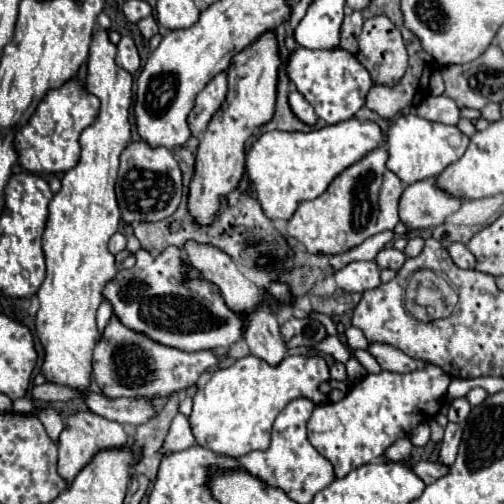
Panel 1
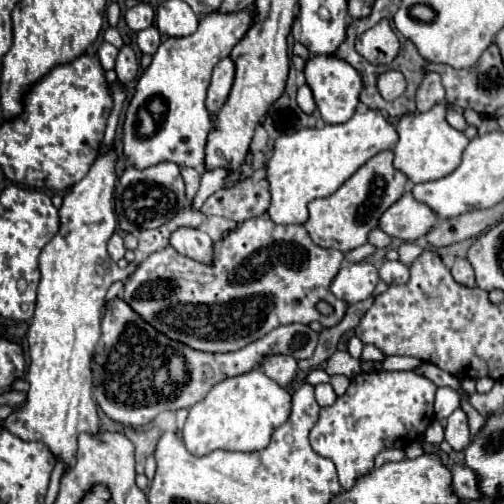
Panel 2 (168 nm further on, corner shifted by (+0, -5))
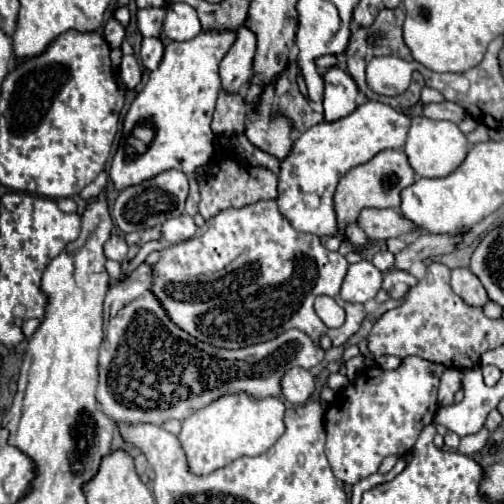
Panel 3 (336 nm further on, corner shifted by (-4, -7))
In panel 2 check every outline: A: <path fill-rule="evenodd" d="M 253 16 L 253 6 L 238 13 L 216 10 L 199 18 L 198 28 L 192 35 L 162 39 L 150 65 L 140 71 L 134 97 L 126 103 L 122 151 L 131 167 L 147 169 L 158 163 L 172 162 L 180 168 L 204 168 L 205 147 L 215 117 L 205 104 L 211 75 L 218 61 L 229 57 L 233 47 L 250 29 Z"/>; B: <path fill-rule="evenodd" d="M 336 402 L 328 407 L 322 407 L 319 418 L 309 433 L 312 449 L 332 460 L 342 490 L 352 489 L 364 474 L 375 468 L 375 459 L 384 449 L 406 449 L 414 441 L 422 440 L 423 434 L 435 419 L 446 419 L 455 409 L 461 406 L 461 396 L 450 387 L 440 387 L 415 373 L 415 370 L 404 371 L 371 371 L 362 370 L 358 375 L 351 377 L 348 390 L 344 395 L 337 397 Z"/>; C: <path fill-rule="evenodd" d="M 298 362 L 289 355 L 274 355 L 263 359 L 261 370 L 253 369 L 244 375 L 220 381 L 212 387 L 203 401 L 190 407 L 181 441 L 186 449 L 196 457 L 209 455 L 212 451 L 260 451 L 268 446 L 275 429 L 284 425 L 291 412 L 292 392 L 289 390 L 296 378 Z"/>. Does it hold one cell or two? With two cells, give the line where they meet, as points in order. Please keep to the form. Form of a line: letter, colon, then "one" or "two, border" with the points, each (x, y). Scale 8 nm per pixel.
A: one
B: two, border (437, 388), (433, 406), (435, 418)
C: two, border (262, 369), (267, 376), (288, 389)

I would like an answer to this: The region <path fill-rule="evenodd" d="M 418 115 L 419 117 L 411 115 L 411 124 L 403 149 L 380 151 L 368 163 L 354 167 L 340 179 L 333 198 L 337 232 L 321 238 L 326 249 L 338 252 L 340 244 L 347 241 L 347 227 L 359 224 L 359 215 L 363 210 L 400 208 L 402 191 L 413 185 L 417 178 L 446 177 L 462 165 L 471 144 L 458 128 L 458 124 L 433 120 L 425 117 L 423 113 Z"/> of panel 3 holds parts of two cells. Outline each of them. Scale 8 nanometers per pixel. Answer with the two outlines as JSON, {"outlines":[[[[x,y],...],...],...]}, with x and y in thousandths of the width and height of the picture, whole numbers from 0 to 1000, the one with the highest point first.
{"outlines":[[[[839,224],[815,228],[815,246],[808,264],[802,306],[808,310],[813,331],[825,343],[827,353],[871,353],[901,343],[929,308],[935,286],[925,268],[913,260],[909,246],[883,238],[859,238],[843,232]]],[[[800,296],[754,300],[730,323],[690,339],[671,361],[661,393],[669,460],[663,466],[641,468],[641,488],[655,498],[671,500],[675,484],[688,478],[688,450],[712,444],[712,427],[720,417],[794,413],[798,379],[819,367],[823,357],[825,343],[813,331]]]]}

